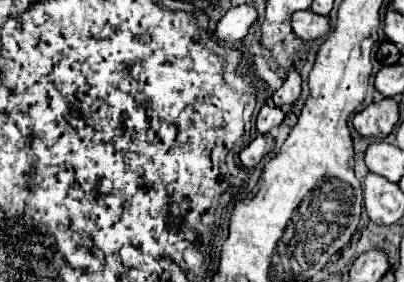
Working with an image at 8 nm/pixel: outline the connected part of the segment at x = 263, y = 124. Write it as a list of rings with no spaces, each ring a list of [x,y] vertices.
[[[265,104],[261,108],[259,116],[257,116],[257,130],[261,134],[269,134],[271,128],[275,128],[275,126],[279,126],[283,122],[283,118],[285,118],[285,114],[277,106],[267,106]]]

